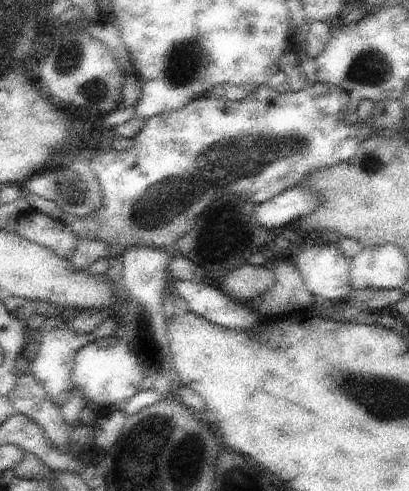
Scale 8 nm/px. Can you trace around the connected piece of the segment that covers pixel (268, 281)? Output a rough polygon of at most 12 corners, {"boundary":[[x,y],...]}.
{"boundary":[[263,263],[243,264],[221,288],[235,300],[256,300],[276,283]]}

